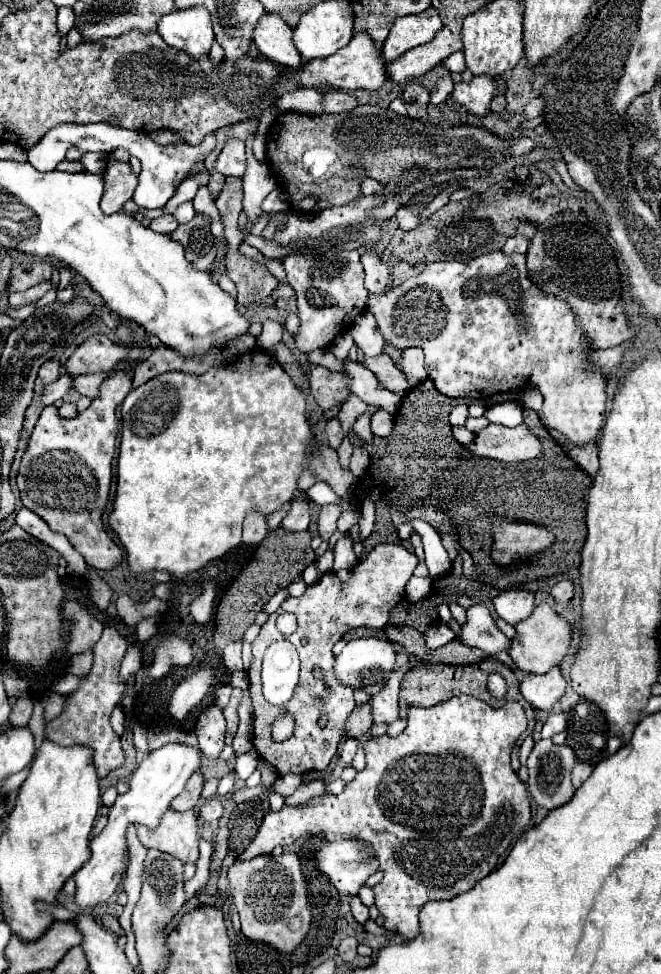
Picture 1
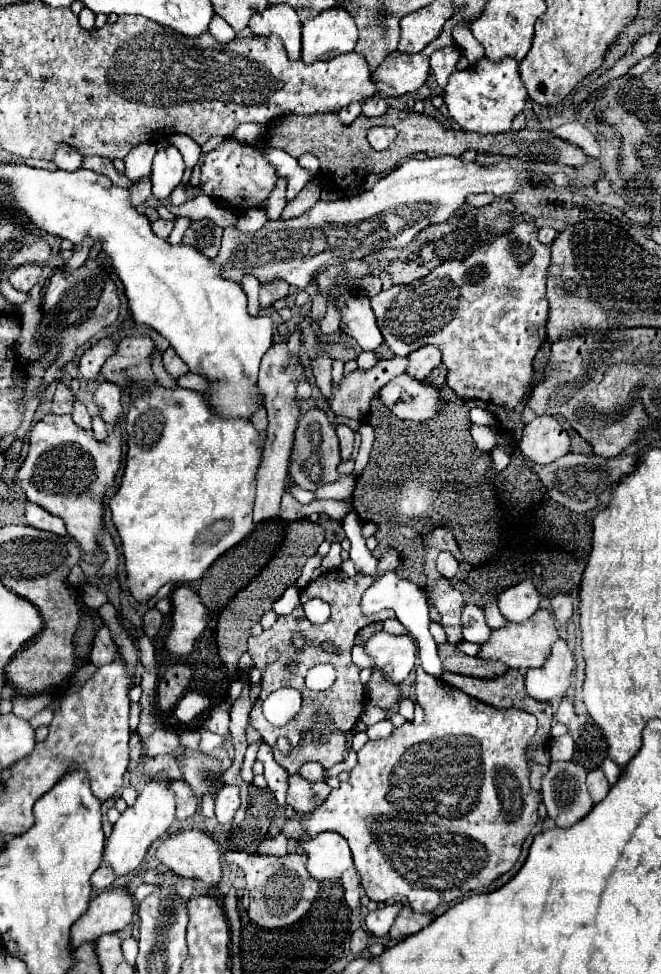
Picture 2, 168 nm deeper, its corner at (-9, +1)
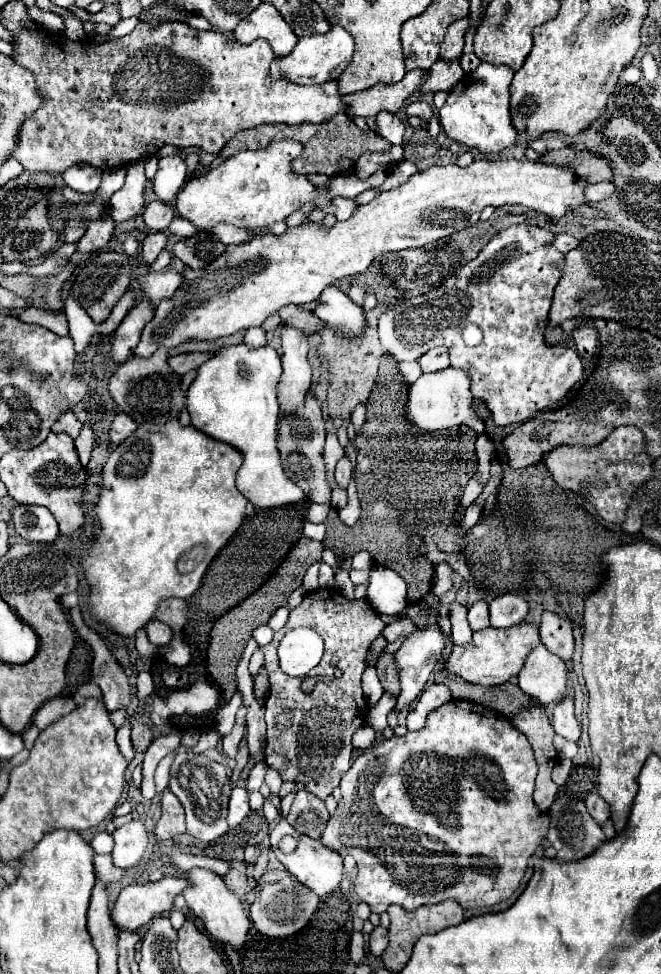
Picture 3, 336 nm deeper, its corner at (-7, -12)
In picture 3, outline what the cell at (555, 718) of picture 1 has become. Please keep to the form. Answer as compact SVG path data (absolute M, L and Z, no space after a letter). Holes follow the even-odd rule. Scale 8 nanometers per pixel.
M565 698L559 704L555 704L551 722L555 726L555 732L561 734L563 738L567 738L571 742L579 740L579 736L581 736L581 724L577 722L577 718L573 714L573 698Z

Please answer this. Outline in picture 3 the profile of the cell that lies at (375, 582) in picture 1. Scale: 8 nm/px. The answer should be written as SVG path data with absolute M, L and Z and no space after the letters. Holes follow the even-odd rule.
M321 588L321 590L307 592L303 602L295 610L289 612L287 624L279 632L275 632L273 642L259 648L265 656L263 668L267 670L267 678L269 678L269 696L265 700L265 722L267 722L265 762L279 772L281 780L301 782L307 786L309 792L313 792L321 800L325 800L333 792L333 788L339 786L343 774L353 764L351 736L355 734L357 728L361 728L365 724L365 716L367 716L367 708L369 708L363 698L363 692L361 692L361 674L365 670L367 648L383 632L383 628L385 628L385 622L365 600L349 600L347 596L337 592L335 588ZM299 626L307 626L311 630L317 630L317 634L325 640L325 654L323 654L323 660L319 662L319 666L313 668L313 672L309 672L303 678L293 678L293 676L283 674L279 668L277 644L285 632L289 632L291 628L299 628ZM283 708L293 710L293 726L287 732L279 732L275 728L275 720L273 720ZM285 756L289 756L289 760L291 760L289 766L283 764Z

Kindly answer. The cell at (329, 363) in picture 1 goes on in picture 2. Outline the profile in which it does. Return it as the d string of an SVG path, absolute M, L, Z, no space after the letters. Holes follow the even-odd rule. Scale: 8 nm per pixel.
M425 345L409 355L407 375L423 381L441 363L441 351L433 345Z

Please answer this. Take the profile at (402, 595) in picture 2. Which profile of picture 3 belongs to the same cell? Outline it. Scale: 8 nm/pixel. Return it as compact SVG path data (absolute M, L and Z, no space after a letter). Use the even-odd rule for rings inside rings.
M373 566L369 570L367 602L381 616L399 616L407 608L407 586L393 570Z

